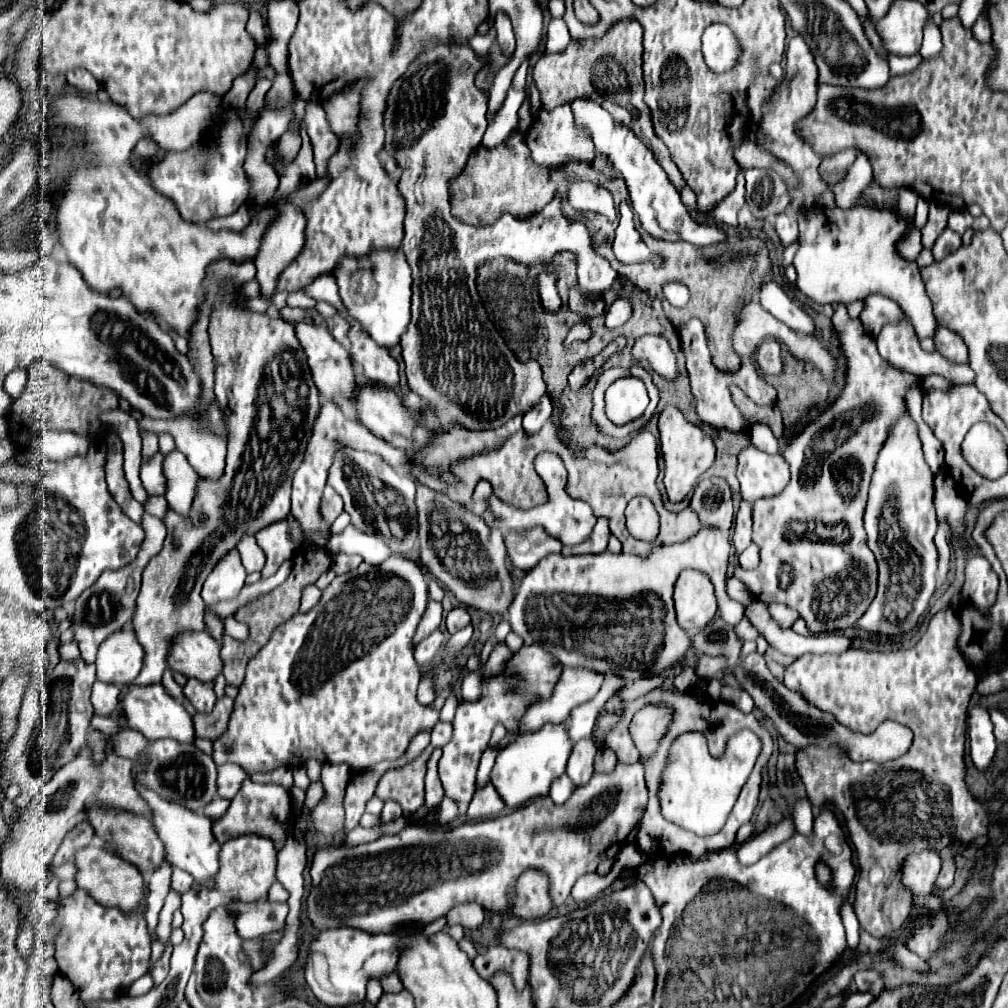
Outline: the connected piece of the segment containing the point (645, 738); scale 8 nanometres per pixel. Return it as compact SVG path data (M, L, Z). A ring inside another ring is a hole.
M655 705L643 707L631 721L631 737L641 751L641 755L651 755L657 747L657 741L663 737L671 721L669 709L659 709Z

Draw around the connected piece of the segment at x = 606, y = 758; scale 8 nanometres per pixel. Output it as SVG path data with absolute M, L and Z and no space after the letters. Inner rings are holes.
M601 747L597 751L597 757L595 757L595 771L597 773L607 773L607 771L615 769L615 763L617 763L617 757L607 747Z

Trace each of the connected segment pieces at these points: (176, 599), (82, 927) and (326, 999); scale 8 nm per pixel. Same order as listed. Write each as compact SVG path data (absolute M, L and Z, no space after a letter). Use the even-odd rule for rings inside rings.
M227 285L215 295L213 303L219 303L219 307L213 305L213 317L209 323L211 349L217 361L215 395L221 411L225 413L227 465L223 475L217 481L199 477L189 519L181 519L175 515L167 515L165 519L167 539L163 543L161 553L153 557L153 561L149 561L149 565L145 567L145 573L142 574L141 593L137 597L137 611L133 617L137 641L145 649L145 665L139 677L133 681L135 685L149 685L149 683L161 681L161 675L167 669L169 637L187 629L193 629L193 631L205 629L205 623L203 623L205 603L199 593L209 573L225 557L225 533L227 533L227 539L233 537L233 541L237 541L245 533L257 533L259 529L287 517L293 473L303 461L313 419L317 417L319 391L313 385L307 357L293 333L293 325L285 323L279 317L271 317L267 313L245 311L243 305L231 307L231 299L237 289L239 289L237 285ZM275 397L281 397L281 405L271 405L271 399ZM197 513L201 513L205 521L197 521Z
M83 889L59 899L59 911L53 919L59 925L55 937L55 959L59 973L73 983L83 1001L117 999L127 985L149 973L151 939L147 933L146 910L146 899L133 911L103 907Z
M337 927L321 931L309 945L305 979L313 995L331 1007L345 1007L365 1001L365 987L369 979L383 979L397 969L397 953L393 953L393 933L367 933L353 927Z

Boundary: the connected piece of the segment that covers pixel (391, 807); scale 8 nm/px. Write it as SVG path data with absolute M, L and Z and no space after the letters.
M387 801L385 807L383 807L383 813L381 813L381 819L383 819L383 823L391 823L391 821L399 819L401 815L403 815L401 807L397 803L393 803L393 801Z

